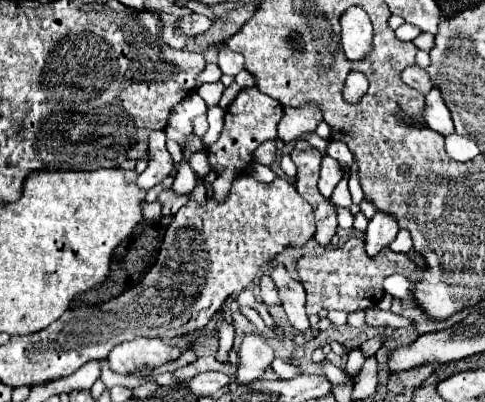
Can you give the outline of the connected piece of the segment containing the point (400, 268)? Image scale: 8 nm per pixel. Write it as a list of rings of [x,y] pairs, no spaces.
[[[351,237],[341,247],[329,247],[321,255],[301,257],[295,271],[307,291],[307,315],[317,315],[319,309],[341,309],[345,313],[369,309],[385,295],[383,279],[387,275],[401,273],[405,277],[417,277],[421,267],[411,259],[409,253],[395,253],[389,247],[371,257],[365,251],[365,241],[361,237]]]

